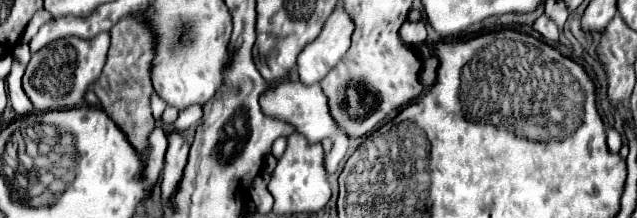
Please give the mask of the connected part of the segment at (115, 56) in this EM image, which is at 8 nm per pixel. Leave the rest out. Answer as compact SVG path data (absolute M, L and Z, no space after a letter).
M123 18L111 30L111 48L109 48L107 64L103 68L101 78L93 86L101 102L101 108L109 114L111 120L115 120L115 124L123 130L123 134L127 134L127 140L139 150L139 154L145 152L147 138L155 128L155 120L149 108L149 98L153 92L151 72L149 72L153 60L153 48L155 48L155 40L151 30L141 22Z

